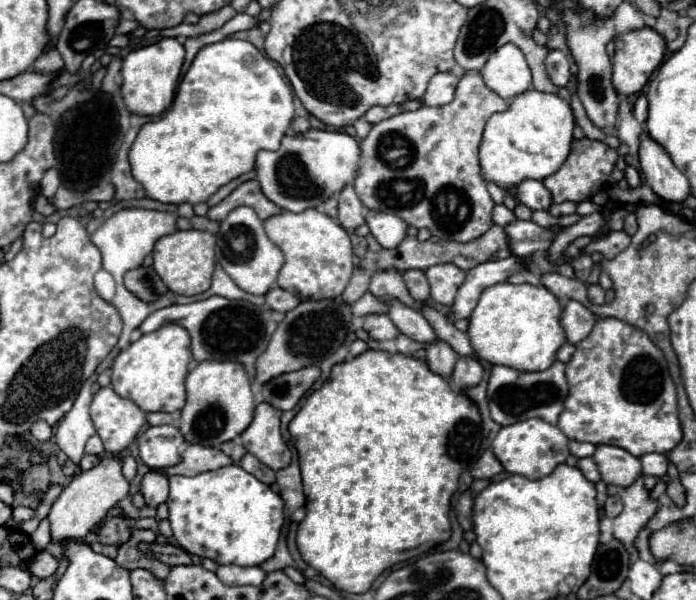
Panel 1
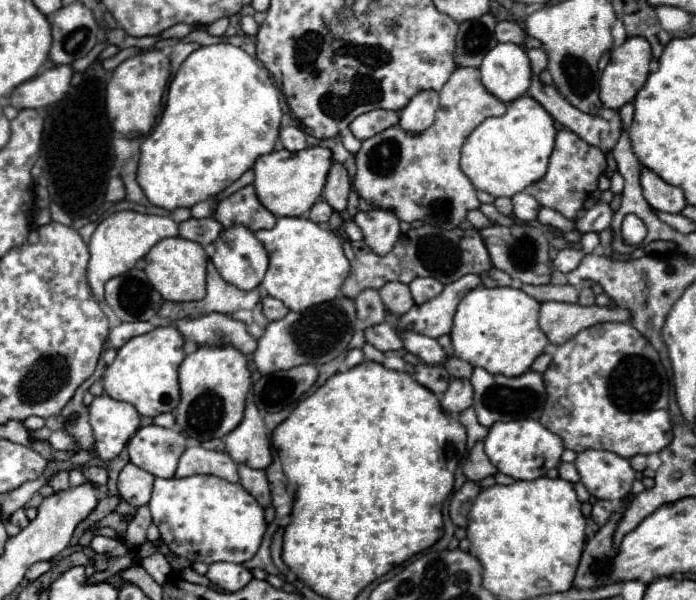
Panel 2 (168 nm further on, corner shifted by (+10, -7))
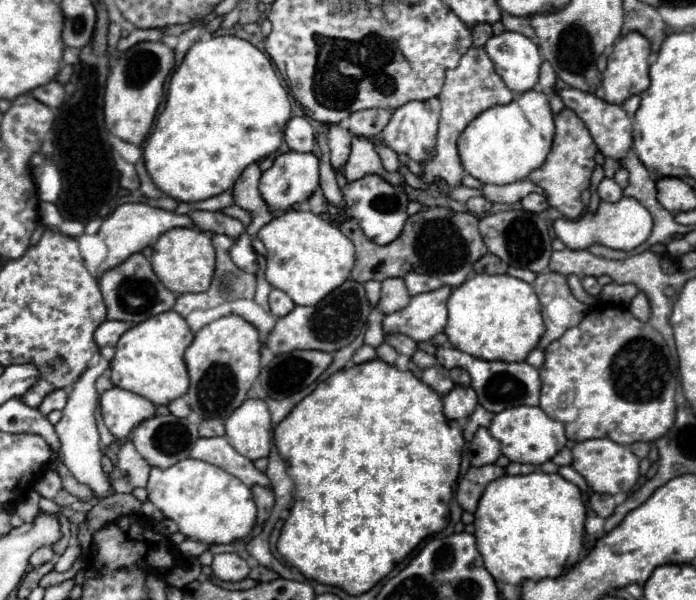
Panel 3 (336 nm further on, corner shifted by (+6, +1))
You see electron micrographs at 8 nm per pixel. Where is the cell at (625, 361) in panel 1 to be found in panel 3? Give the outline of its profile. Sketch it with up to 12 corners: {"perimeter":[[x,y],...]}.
{"perimeter":[[624,306],[546,348],[540,408],[570,440],[652,442],[678,360]]}

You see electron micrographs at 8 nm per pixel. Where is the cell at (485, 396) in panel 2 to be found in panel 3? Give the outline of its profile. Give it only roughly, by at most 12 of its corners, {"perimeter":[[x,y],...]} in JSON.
{"perimeter":[[436,350],[444,368],[464,368],[488,412],[538,406],[540,376],[528,362],[480,360]]}

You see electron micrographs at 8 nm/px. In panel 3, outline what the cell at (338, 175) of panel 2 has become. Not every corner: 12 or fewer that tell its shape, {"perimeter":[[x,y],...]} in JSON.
{"perimeter":[[340,124],[328,126],[330,162],[342,170],[354,134]]}

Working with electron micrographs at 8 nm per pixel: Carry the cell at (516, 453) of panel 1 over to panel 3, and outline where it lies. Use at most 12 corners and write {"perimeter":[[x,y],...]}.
{"perimeter":[[538,406],[498,412],[488,428],[512,462],[544,464],[564,424]]}

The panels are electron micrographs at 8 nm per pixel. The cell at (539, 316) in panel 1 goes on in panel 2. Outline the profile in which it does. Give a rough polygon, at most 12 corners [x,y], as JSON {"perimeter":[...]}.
{"perimeter":[[474,288],[450,332],[454,354],[520,376],[548,346],[540,302]]}

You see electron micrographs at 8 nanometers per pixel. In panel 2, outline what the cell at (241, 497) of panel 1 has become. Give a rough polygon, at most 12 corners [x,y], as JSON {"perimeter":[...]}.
{"perimeter":[[218,476],[156,478],[148,508],[190,562],[244,564],[264,508]]}

